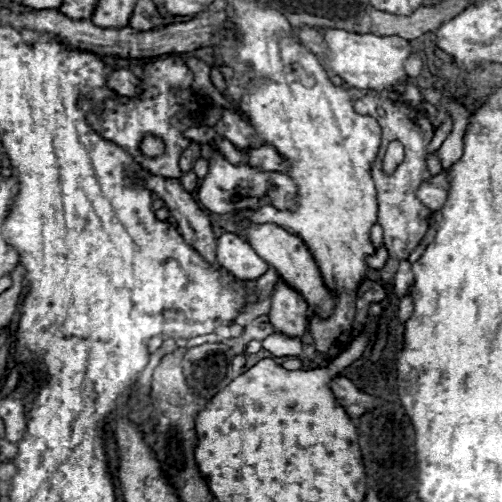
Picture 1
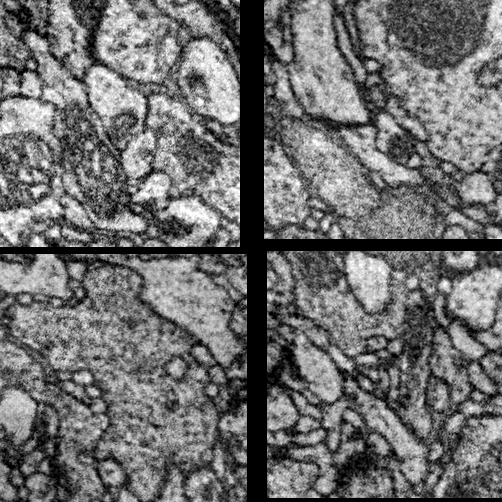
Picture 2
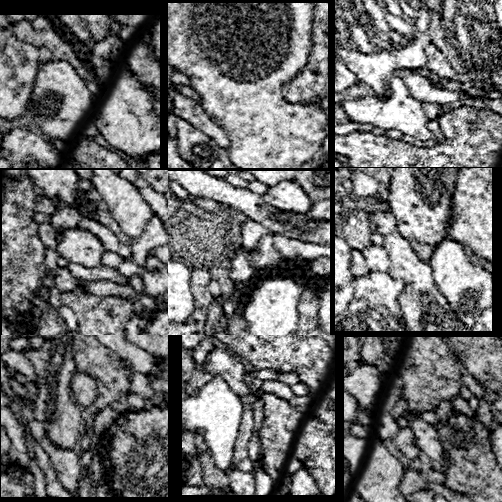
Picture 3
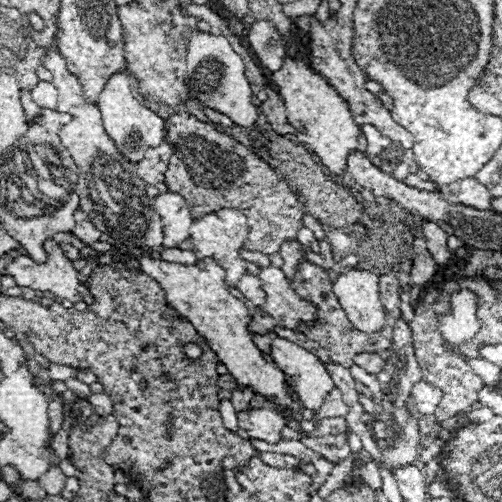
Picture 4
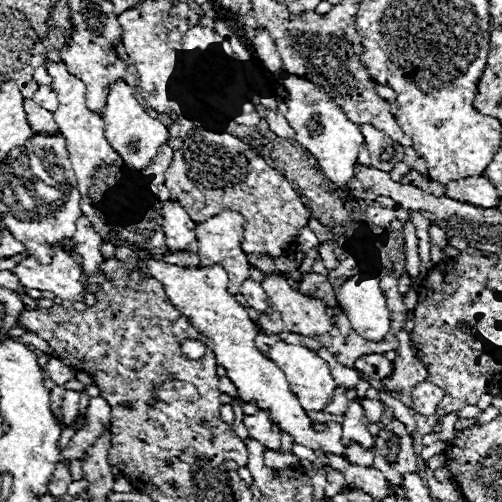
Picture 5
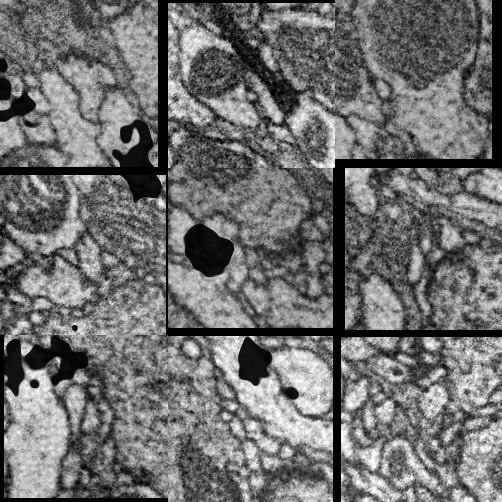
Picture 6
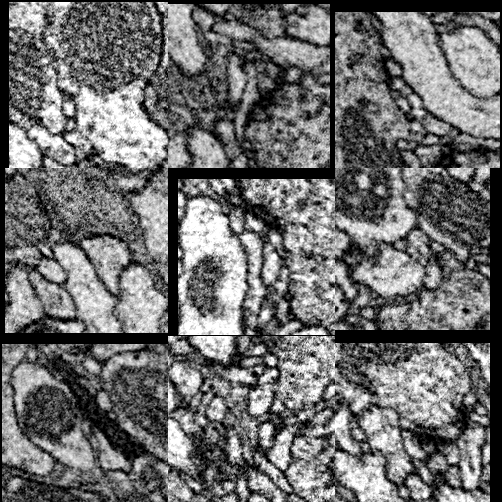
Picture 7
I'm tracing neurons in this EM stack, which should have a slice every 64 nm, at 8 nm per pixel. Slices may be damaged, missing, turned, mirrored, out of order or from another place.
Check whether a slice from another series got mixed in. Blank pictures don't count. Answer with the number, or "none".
1

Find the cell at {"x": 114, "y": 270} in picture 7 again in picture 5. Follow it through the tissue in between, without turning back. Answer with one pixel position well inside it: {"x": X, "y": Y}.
{"x": 92, "y": 54}

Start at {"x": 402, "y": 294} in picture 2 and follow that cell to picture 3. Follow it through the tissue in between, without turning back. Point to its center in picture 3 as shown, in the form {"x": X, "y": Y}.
{"x": 473, "y": 471}

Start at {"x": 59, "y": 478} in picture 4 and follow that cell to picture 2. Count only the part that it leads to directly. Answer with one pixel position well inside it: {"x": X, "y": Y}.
{"x": 42, "y": 489}

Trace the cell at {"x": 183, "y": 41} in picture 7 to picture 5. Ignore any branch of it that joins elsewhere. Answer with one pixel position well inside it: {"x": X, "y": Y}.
{"x": 323, "y": 128}

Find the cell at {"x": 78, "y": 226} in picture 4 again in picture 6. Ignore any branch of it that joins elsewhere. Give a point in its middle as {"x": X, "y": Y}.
{"x": 90, "y": 252}

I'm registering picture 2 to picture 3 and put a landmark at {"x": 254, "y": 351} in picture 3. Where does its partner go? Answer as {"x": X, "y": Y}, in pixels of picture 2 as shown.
{"x": 48, "y": 351}

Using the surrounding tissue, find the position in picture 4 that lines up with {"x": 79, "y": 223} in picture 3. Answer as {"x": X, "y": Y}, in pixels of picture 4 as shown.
{"x": 259, "y": 395}

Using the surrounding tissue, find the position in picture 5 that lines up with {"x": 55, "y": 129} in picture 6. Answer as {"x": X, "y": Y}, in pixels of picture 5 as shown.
{"x": 65, "y": 130}

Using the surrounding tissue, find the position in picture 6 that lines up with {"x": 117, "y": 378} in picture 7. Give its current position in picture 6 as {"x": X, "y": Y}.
{"x": 282, "y": 36}

